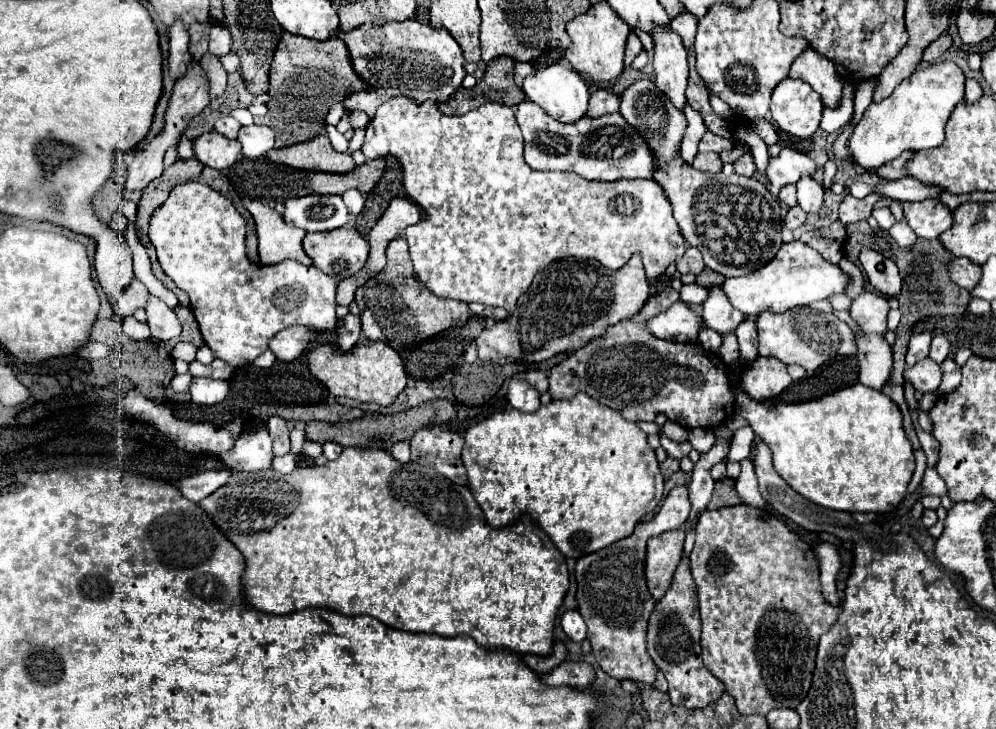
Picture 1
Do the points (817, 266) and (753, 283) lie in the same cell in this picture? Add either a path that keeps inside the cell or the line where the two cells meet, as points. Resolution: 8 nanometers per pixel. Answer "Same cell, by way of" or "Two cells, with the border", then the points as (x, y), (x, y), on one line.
Same cell, by way of (781, 284)

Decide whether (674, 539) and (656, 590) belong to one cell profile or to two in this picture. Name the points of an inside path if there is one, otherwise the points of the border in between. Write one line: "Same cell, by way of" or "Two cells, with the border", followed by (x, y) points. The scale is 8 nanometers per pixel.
Same cell, by way of (658, 592)

